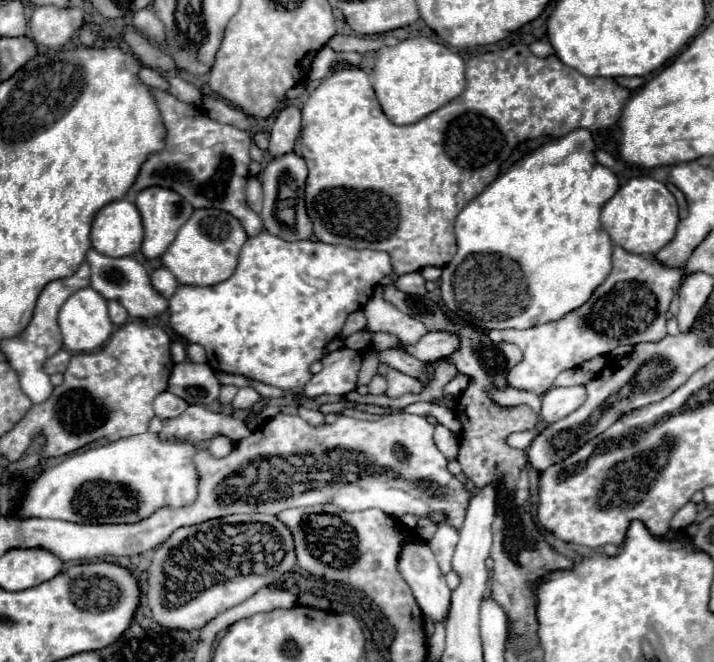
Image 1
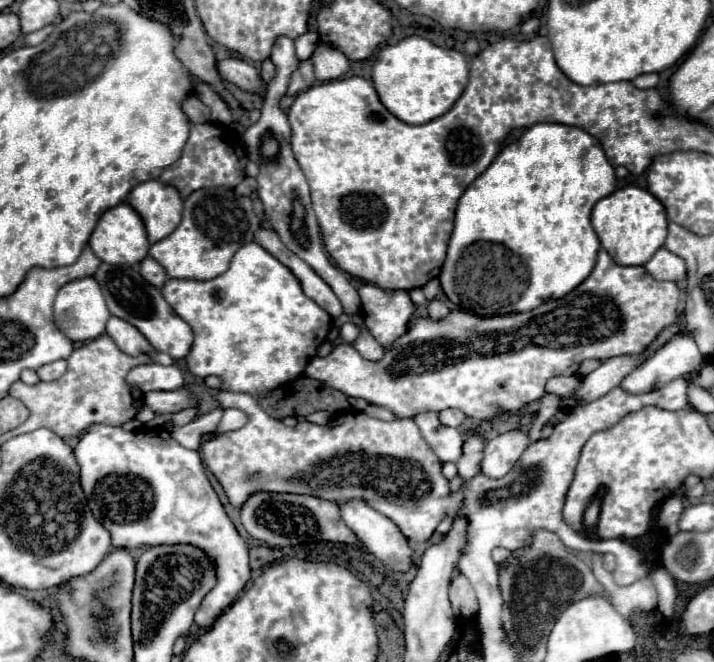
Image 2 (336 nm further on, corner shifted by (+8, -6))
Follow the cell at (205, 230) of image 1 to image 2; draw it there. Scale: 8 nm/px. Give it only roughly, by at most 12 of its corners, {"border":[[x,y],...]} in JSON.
{"border":[[195,190],[149,256],[211,280],[263,228],[249,196]]}

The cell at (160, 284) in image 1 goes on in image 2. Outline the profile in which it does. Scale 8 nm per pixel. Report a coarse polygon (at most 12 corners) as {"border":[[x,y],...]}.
{"border":[[151,256],[141,260],[141,276],[161,288],[167,274]]}

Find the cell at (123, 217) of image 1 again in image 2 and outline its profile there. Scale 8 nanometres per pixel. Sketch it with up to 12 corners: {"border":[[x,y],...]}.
{"border":[[129,204],[109,208],[89,246],[107,264],[131,266],[149,238]]}

